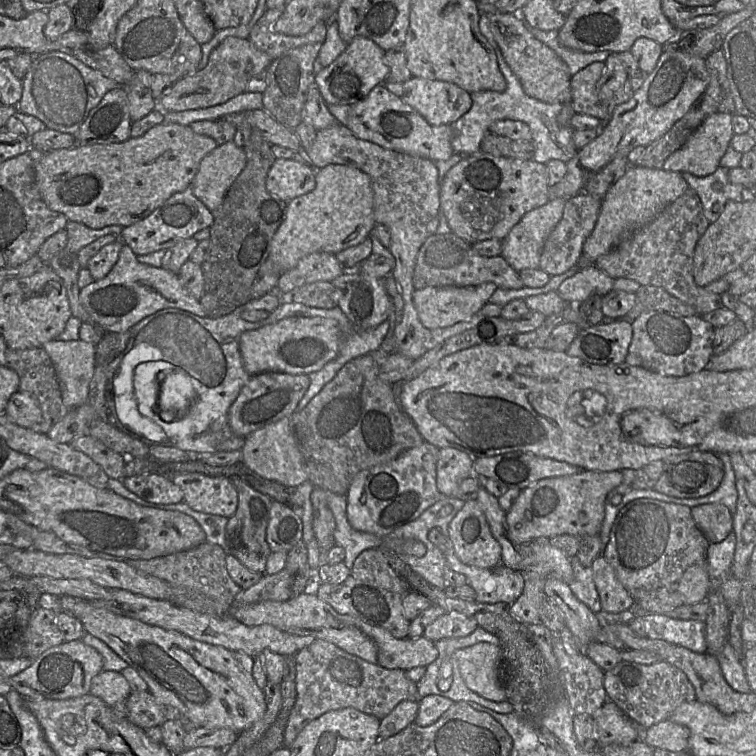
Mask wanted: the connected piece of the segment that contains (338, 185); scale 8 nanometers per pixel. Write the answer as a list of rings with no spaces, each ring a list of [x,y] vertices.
[[[330,164],[315,169],[316,187],[313,191],[288,202],[284,221],[275,233],[270,253],[275,269],[284,273],[294,268],[300,259],[314,253],[337,254],[357,246],[376,225],[374,220],[374,192],[371,178],[357,167]]]

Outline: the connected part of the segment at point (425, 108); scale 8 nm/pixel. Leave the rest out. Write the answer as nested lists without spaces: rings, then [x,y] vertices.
[[[412,76],[403,83],[402,101],[433,126],[452,125],[472,107],[471,93],[456,84]]]

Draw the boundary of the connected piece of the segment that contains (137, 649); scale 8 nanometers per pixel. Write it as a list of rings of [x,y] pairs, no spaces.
[[[63,595],[48,603],[76,617],[86,633],[100,639],[148,684],[152,695],[170,710],[170,717],[185,718],[194,727],[229,728],[241,733],[266,711],[265,696],[252,675],[254,657],[192,639],[176,631],[96,608],[89,601]]]

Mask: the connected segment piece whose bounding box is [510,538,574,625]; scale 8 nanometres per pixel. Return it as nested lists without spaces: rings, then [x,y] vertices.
[[[539,538],[529,543],[530,553],[520,564],[520,572],[524,579],[524,591],[521,596],[510,605],[511,616],[519,623],[531,625],[540,623],[540,608],[546,599],[544,592],[545,580],[548,576],[556,577],[569,584],[574,578],[571,558],[557,547],[550,544],[549,539]]]

